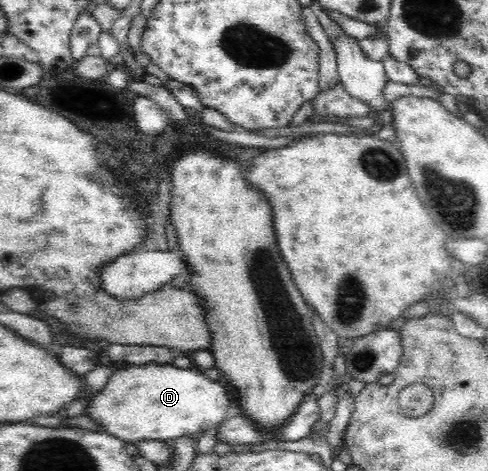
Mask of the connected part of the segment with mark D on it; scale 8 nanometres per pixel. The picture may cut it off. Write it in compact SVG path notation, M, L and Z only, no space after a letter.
M142 364L130 365L124 369L115 368L116 374L109 378L102 392L91 397L91 403L87 406L86 415L93 418L103 426L106 433L135 444L142 439L171 440L203 432L212 428L218 428L228 418L228 408L235 404L230 398L230 392L226 384L211 380L201 374L196 368L179 368L171 364Z

